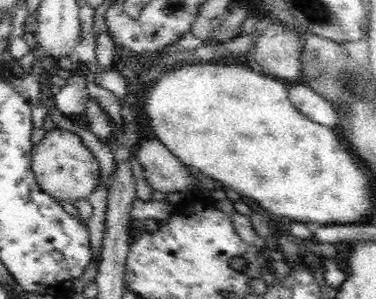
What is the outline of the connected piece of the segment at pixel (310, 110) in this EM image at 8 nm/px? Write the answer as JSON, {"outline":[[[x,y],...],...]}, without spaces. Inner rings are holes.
{"outline":[[[292,85],[288,90],[290,101],[302,114],[319,125],[334,127],[342,121],[336,105],[316,93],[311,87]]]}

